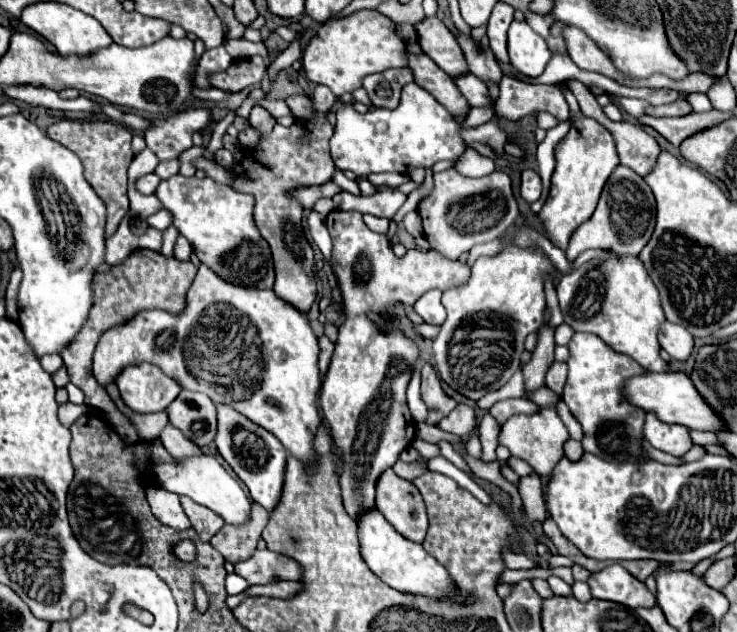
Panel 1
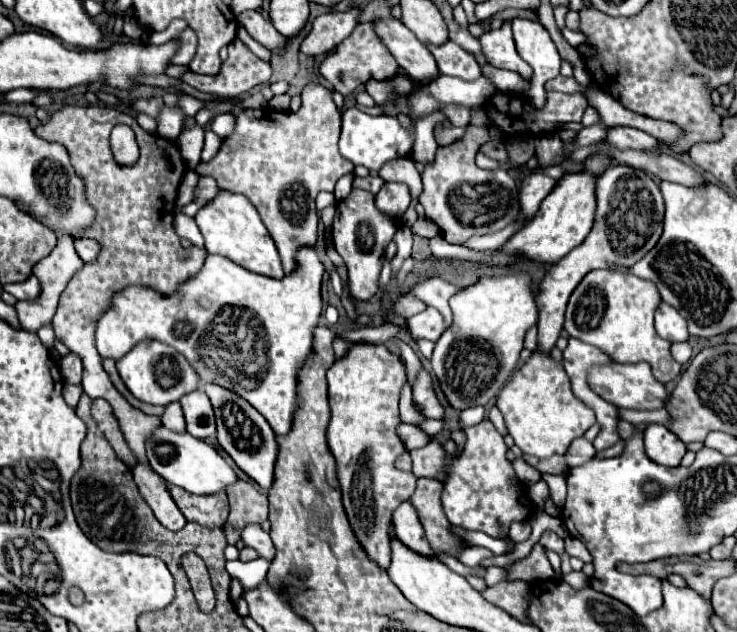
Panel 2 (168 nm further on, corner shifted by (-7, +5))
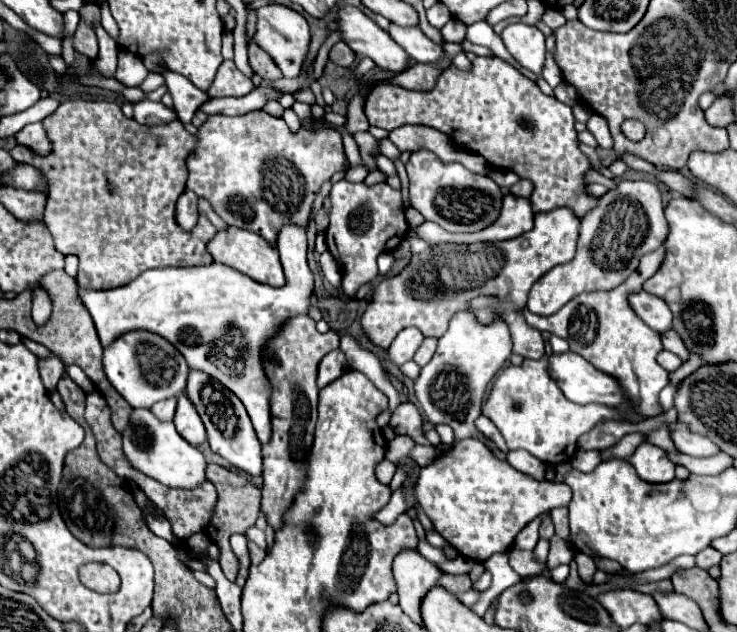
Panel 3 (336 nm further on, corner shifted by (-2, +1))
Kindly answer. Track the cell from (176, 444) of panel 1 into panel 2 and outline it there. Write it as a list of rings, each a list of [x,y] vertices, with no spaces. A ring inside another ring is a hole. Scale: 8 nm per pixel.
[[[172,402],[170,406],[166,406],[166,412],[162,414],[162,426],[172,432],[186,432],[186,422],[180,402]]]

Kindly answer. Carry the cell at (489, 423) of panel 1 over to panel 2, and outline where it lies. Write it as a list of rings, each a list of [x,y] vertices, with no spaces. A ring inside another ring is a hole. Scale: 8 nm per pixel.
[[[488,418],[476,426],[466,428],[464,432],[468,436],[464,452],[450,466],[450,474],[444,482],[444,512],[454,526],[466,530],[482,530],[494,538],[500,538],[508,532],[510,522],[524,520],[530,514],[524,486],[516,480],[512,464],[506,460],[508,446],[504,444],[504,438],[498,434]]]

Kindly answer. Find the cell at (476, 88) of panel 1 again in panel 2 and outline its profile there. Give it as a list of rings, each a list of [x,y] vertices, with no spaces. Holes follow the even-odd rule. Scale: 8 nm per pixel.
[[[448,40],[442,46],[430,46],[428,44],[428,48],[438,62],[440,74],[456,76],[456,78],[462,78],[466,82],[474,82],[474,80],[482,78],[482,68],[476,62],[476,58],[472,54],[468,54],[466,50],[462,50],[458,44]]]

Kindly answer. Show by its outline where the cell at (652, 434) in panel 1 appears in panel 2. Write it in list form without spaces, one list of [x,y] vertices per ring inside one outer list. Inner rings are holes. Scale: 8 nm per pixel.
[[[648,424],[644,430],[646,456],[664,466],[678,466],[686,454],[686,444],[662,424]]]

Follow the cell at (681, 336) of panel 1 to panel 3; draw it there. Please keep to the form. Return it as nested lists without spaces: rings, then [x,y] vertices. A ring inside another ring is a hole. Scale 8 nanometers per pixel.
[[[645,290],[629,294],[629,306],[633,312],[655,332],[665,332],[671,330],[671,314],[665,302]]]

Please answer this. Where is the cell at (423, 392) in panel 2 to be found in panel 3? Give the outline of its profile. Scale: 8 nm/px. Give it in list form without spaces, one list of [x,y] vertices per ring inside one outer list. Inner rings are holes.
[[[405,402],[401,406],[397,406],[397,410],[393,410],[389,426],[393,428],[395,434],[399,436],[409,436],[415,444],[427,444],[425,436],[423,436],[423,418],[417,410],[417,406],[413,406],[411,402]]]

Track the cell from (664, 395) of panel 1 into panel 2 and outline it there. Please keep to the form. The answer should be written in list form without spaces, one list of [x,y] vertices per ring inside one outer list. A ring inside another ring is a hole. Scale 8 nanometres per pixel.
[[[610,364],[598,366],[590,374],[590,388],[596,390],[602,398],[616,404],[618,408],[632,408],[632,410],[660,410],[670,404],[670,392],[664,382],[656,380],[650,364]]]

